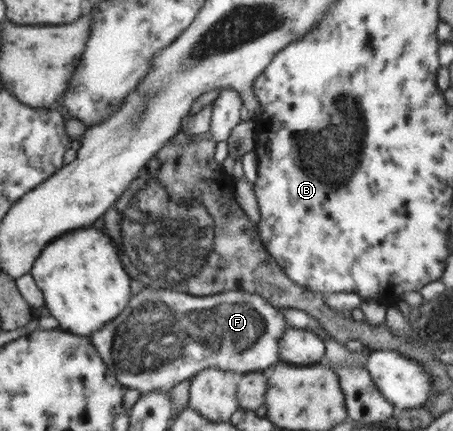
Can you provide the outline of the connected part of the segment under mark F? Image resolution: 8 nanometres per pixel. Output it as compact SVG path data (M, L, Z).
M144 289L132 297L127 307L114 322L92 335L91 340L121 381L130 389L139 390L140 395L154 391L168 391L178 382L192 379L206 368L220 368L223 371L242 375L254 371L269 371L281 358L281 339L289 329L284 312L270 304L264 297L252 291L225 291L218 295L190 295L171 289Z

